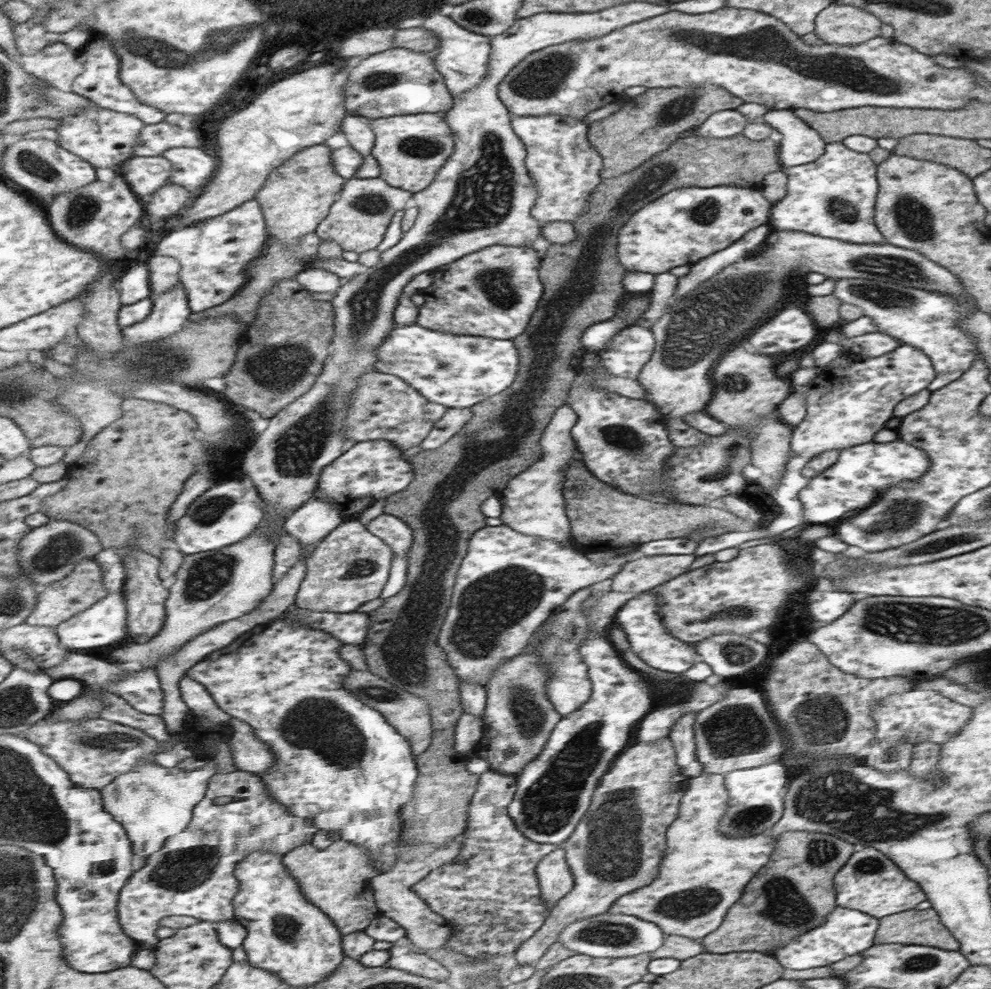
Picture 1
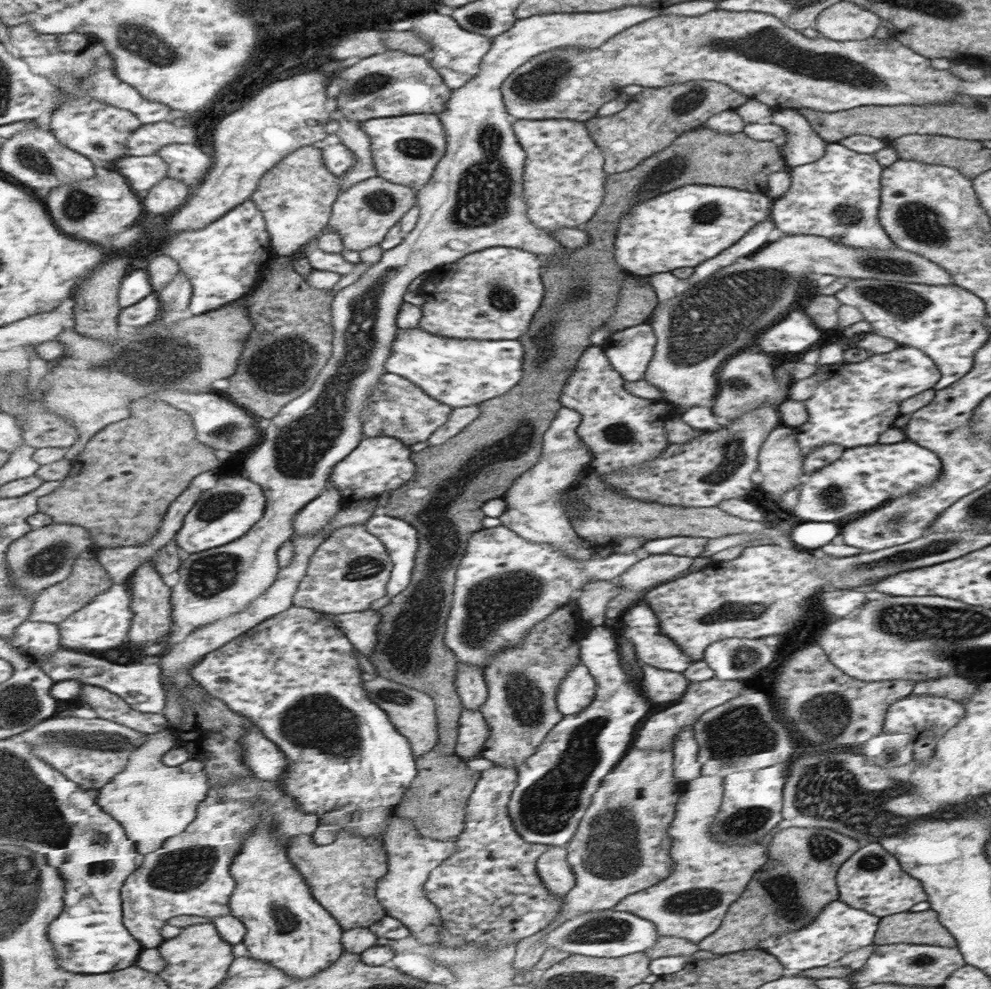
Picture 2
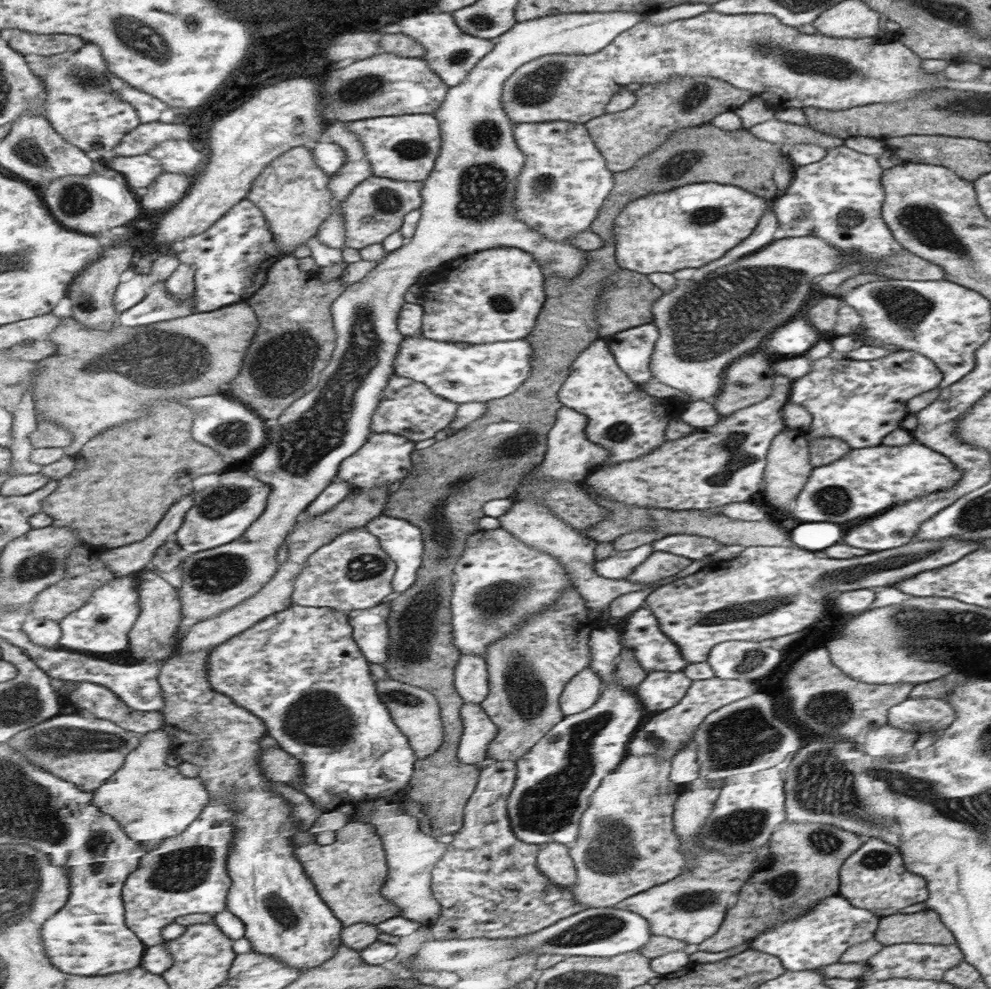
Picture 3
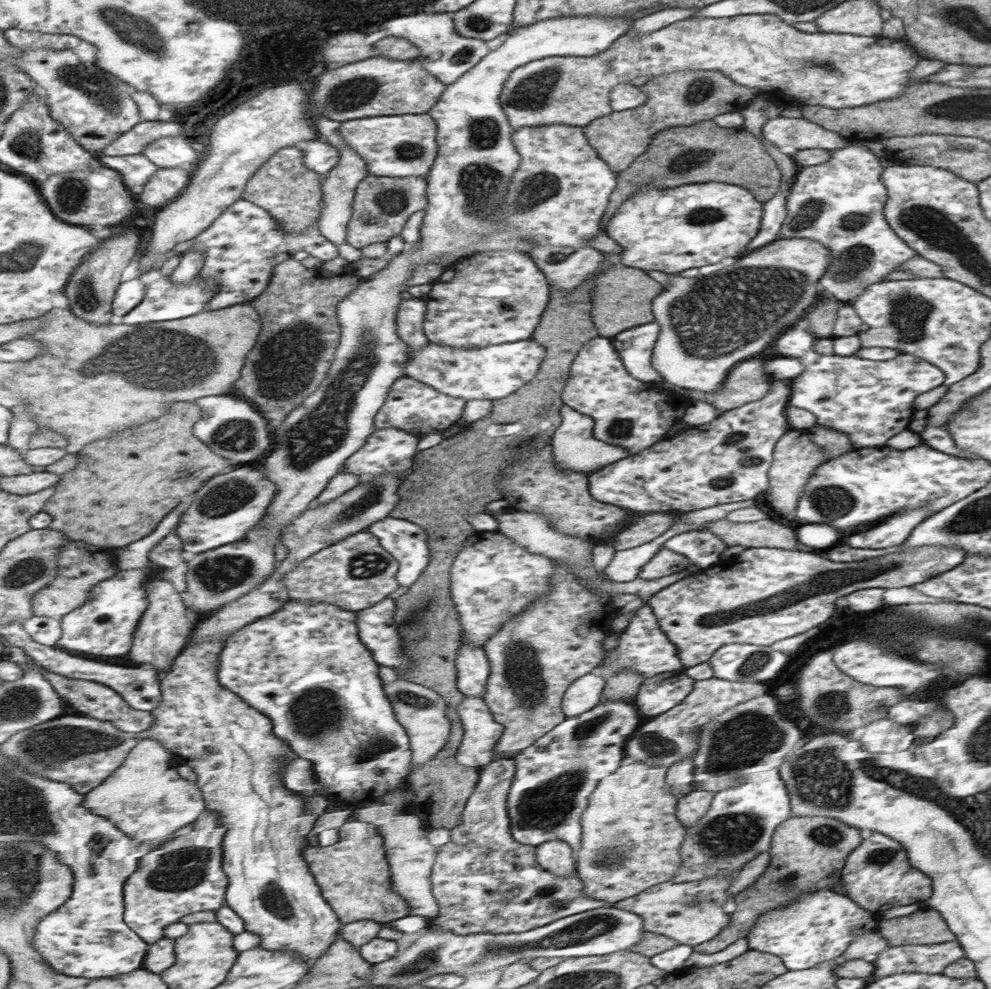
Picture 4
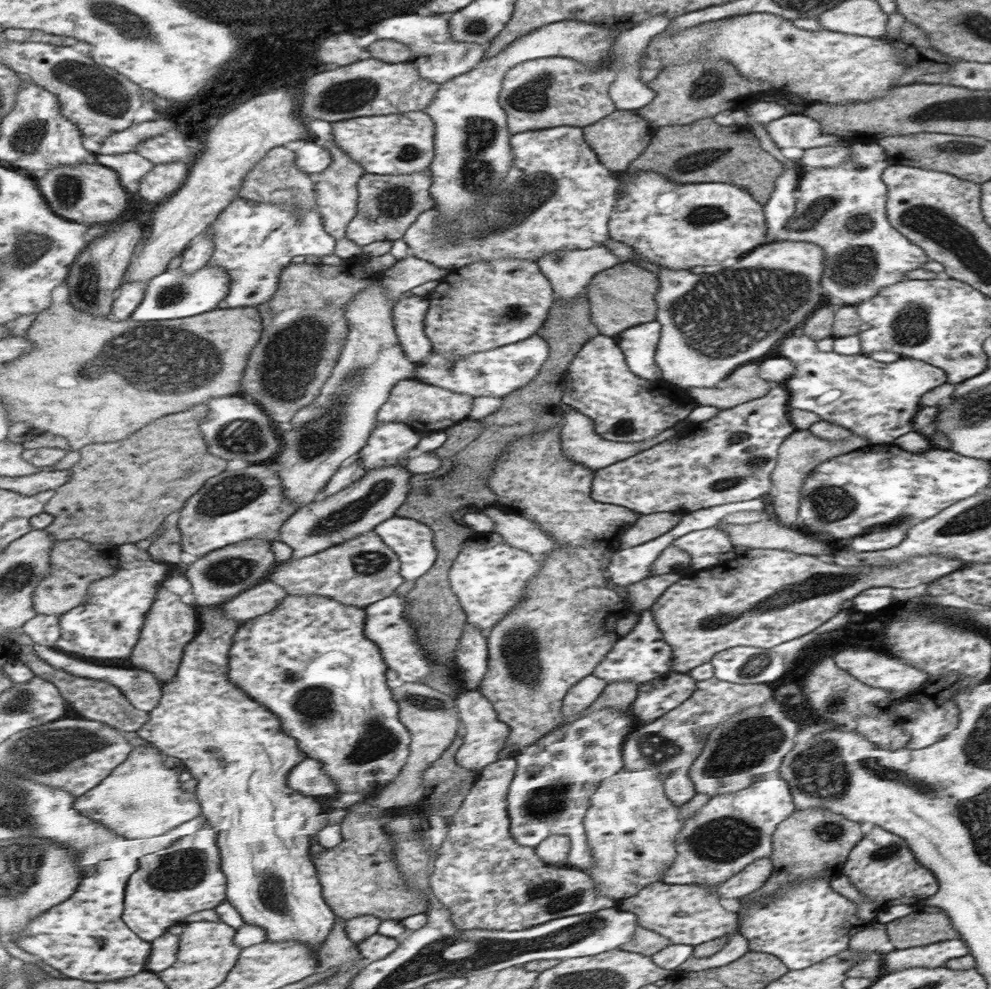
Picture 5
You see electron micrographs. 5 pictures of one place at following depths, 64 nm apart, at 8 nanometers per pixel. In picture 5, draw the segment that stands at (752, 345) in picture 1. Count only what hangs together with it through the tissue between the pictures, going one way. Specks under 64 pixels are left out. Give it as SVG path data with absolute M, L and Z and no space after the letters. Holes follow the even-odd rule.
M794 330L794 334L778 348L780 356L790 354L796 367L796 372L783 382L791 396L790 408L814 412L822 420L866 438L868 445L886 445L886 442L912 431L918 400L949 380L941 367L912 357L901 356L895 362L882 363L861 352L843 355L837 351L810 350L810 346L816 346L816 342L802 334L802 330Z

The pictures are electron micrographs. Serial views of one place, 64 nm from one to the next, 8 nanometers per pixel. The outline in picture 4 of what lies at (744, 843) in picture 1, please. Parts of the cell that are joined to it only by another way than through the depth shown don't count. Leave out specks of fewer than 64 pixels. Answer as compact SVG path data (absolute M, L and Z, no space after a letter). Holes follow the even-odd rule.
M694 782L690 794L677 799L677 818L685 826L686 833L688 828L692 828L706 816L715 796L715 792L696 789L696 782ZM736 867L733 872L725 872L714 879L696 882L661 883L625 901L616 902L612 907L642 917L644 931L661 934L661 936L678 942L679 945L688 945L694 948L697 945L713 941L722 930L729 927L733 916L726 914L722 906L728 902L729 889L735 877L738 877L742 870L743 867Z

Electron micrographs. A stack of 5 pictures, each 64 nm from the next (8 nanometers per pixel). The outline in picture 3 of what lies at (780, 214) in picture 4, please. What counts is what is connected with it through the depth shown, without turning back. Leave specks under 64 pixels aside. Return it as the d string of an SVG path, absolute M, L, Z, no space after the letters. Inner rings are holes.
M771 203L768 212L761 218L760 224L757 225L754 232L750 233L750 236L746 237L746 240L742 241L742 244L738 245L737 248L730 249L726 256L720 257L708 265L701 266L700 276L706 276L722 268L722 266L732 264L732 262L737 261L739 258L764 248L774 240L773 234L778 227L778 218L776 218L776 212L774 212L774 204Z

